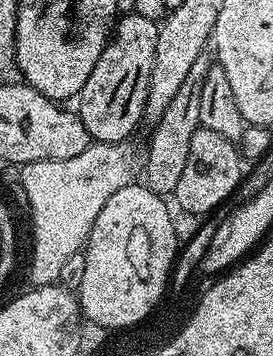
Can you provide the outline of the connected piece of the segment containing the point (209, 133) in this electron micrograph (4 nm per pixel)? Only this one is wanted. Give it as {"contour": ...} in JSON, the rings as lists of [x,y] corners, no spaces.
{"contour":[[[199,128],[190,142],[190,158],[186,158],[186,170],[182,170],[182,179],[174,193],[175,207],[189,212],[192,216],[207,217],[221,207],[220,203],[231,201],[236,187],[246,175],[242,165],[241,150],[233,141],[222,138],[222,134],[214,134],[214,130]]]}

